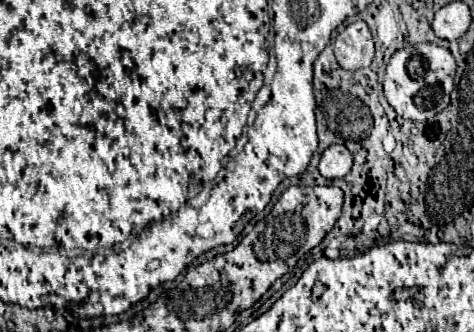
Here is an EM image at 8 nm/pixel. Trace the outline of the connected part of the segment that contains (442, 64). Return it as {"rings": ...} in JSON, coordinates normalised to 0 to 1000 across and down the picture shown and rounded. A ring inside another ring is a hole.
{"rings":[[[916,127],[852,139],[835,151],[819,181],[810,229],[810,283],[819,313],[840,337],[840,349],[861,361],[903,361],[949,313],[958,235],[962,187],[945,145],[932,145]]]}

